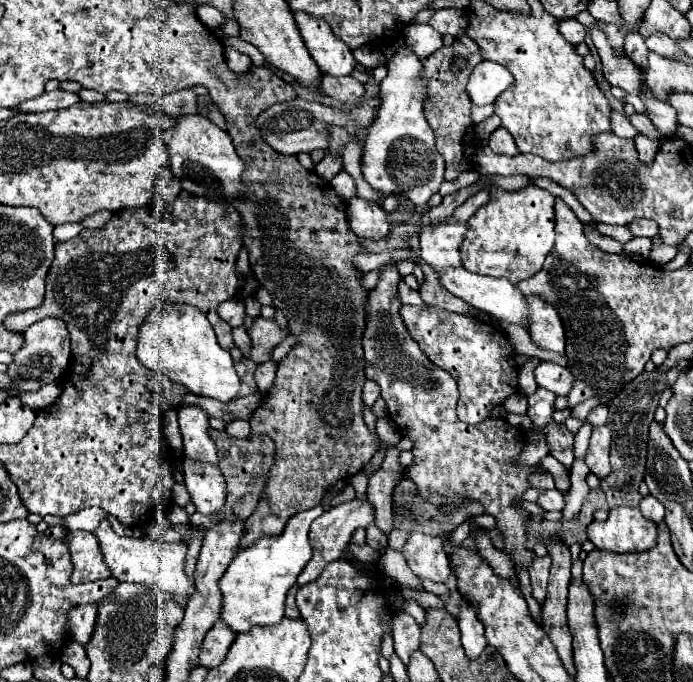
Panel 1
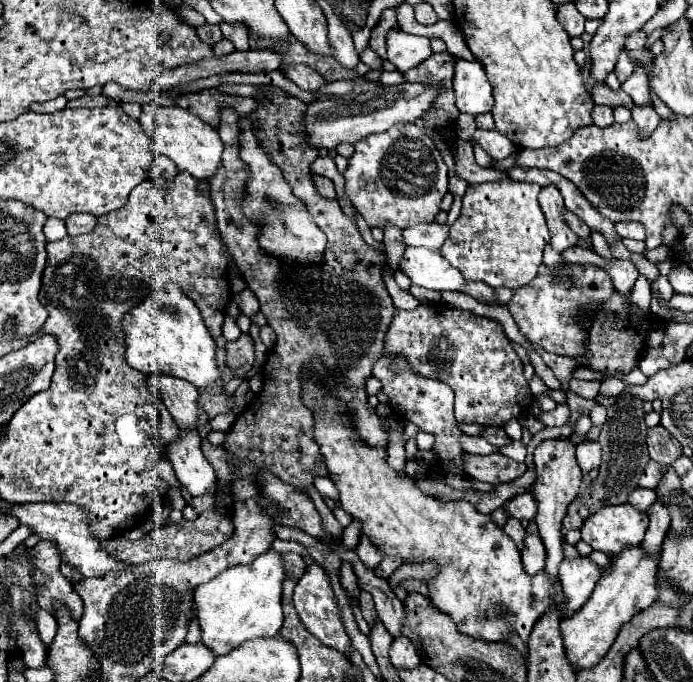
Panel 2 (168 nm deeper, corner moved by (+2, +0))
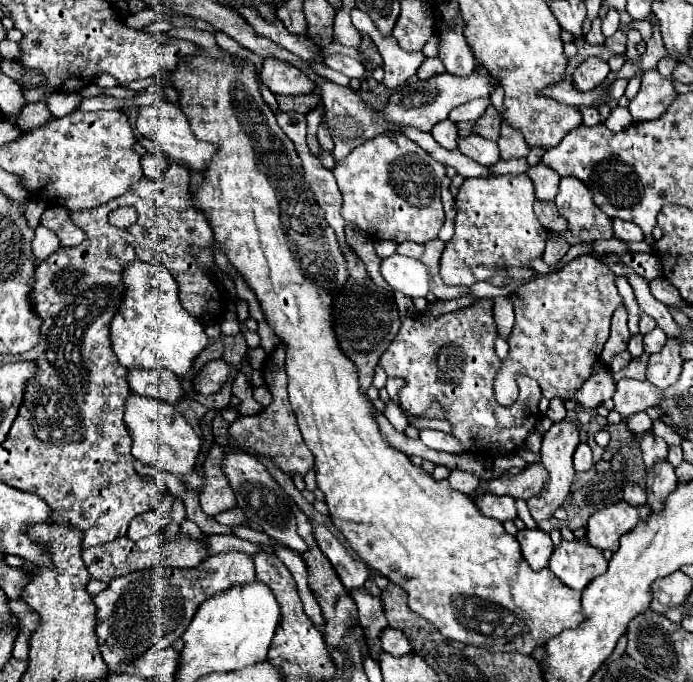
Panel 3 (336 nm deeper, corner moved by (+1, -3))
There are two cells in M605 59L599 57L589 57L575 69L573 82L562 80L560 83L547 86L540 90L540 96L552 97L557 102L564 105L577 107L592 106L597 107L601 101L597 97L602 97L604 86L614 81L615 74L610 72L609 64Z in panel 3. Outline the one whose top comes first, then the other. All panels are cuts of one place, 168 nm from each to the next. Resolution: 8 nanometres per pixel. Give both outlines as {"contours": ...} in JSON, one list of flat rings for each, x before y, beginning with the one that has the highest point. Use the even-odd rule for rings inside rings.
{"contours":[[[589,57,575,69,572,86,577,91,587,92,597,89,606,82,610,68,605,59]],[[610,72,604,84,597,87,597,89,587,92,577,91,572,86,571,81,562,80,560,83,547,86,546,89,540,90,539,94,540,96,552,97,557,102,563,102,564,105,574,106,575,108,584,106,597,107,601,104,600,100,597,101,597,97,599,97,599,94,602,97,604,86,614,81,614,79,616,79,614,72]]]}

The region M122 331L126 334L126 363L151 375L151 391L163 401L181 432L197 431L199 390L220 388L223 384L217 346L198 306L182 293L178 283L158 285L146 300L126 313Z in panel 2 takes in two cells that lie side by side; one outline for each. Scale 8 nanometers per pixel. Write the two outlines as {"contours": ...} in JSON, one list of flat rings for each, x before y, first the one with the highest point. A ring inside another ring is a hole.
{"contours":[[[178,283,158,285,141,304,122,320,126,334,125,360,146,375,167,374,187,380,199,390,220,388,223,384,214,339,206,328,200,309,182,293]],[[153,374,148,383,181,432,197,431,199,391,194,384,167,374]]]}

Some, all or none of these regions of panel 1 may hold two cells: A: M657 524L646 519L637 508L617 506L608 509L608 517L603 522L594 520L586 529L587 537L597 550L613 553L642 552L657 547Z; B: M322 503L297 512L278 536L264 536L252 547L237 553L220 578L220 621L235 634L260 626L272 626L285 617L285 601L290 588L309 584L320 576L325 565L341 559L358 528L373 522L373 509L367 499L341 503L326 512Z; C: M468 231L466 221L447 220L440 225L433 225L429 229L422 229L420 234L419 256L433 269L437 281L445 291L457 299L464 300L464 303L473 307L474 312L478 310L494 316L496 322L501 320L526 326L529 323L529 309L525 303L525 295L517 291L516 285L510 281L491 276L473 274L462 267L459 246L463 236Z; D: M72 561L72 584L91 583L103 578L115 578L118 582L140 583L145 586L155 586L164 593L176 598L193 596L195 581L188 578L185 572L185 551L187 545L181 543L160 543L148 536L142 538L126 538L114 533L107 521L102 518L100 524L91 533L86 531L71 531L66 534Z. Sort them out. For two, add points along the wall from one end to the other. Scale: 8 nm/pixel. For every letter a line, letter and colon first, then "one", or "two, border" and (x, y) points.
A: one
B: two, border (325, 511), (309, 526), (308, 540), (312, 548), (311, 557), (298, 574), (297, 583)
C: two, border (461, 267), (439, 268), (434, 272)
D: two, border (90, 533), (95, 537), (103, 564), (111, 576)

